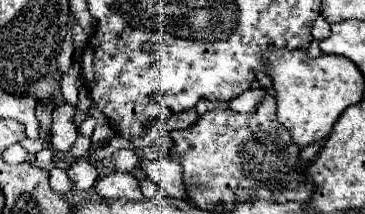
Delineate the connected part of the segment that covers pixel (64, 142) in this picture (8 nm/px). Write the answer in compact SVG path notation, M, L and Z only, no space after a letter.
M62 104L60 108L54 108L50 146L58 152L68 152L74 140L78 138L72 118L74 118L74 108L70 104Z

